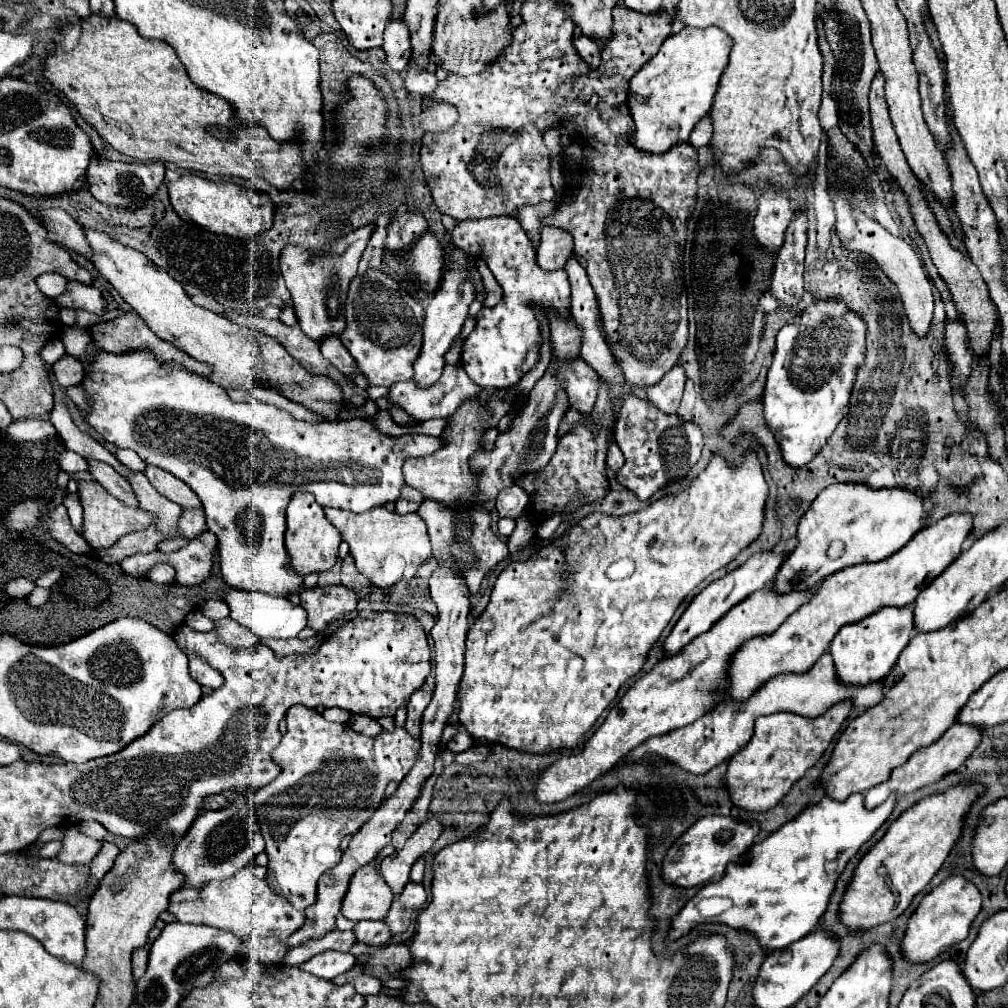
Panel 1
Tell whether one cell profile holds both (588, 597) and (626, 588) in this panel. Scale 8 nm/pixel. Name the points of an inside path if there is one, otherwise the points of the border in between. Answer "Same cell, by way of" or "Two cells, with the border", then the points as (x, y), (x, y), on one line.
Same cell, by way of (593, 594)

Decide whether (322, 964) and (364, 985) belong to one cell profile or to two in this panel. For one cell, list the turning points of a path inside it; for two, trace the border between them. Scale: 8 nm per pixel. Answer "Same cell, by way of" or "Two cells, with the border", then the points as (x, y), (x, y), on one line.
Two cells, with the border (332, 981), (335, 977), (341, 976), (343, 973), (349, 972), (351, 969), (353, 969), (353, 967), (355, 967), (355, 965), (360, 960)

